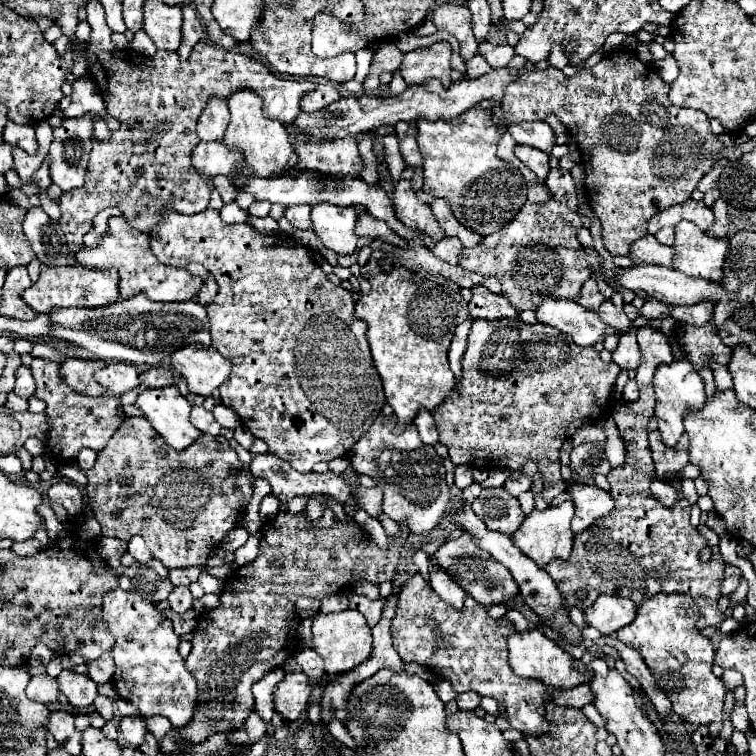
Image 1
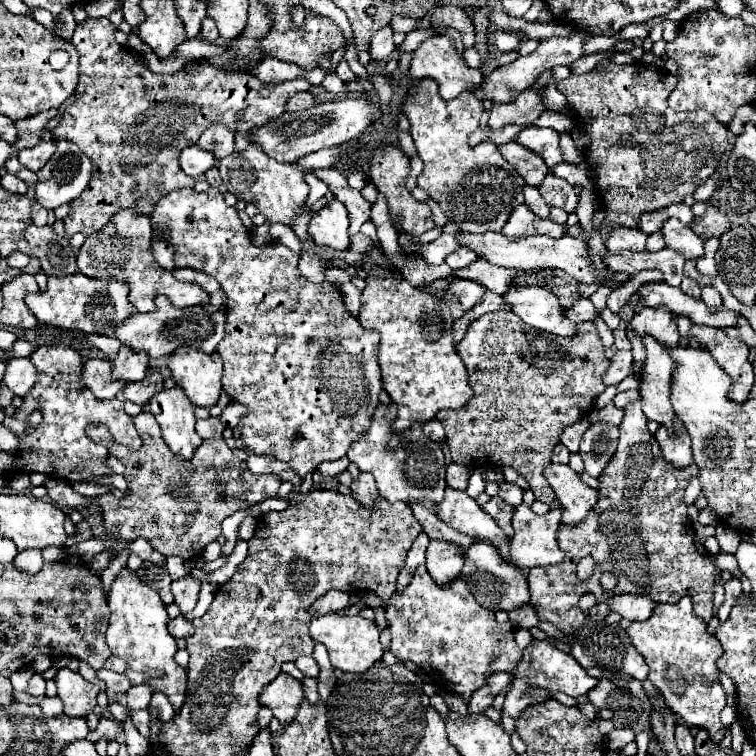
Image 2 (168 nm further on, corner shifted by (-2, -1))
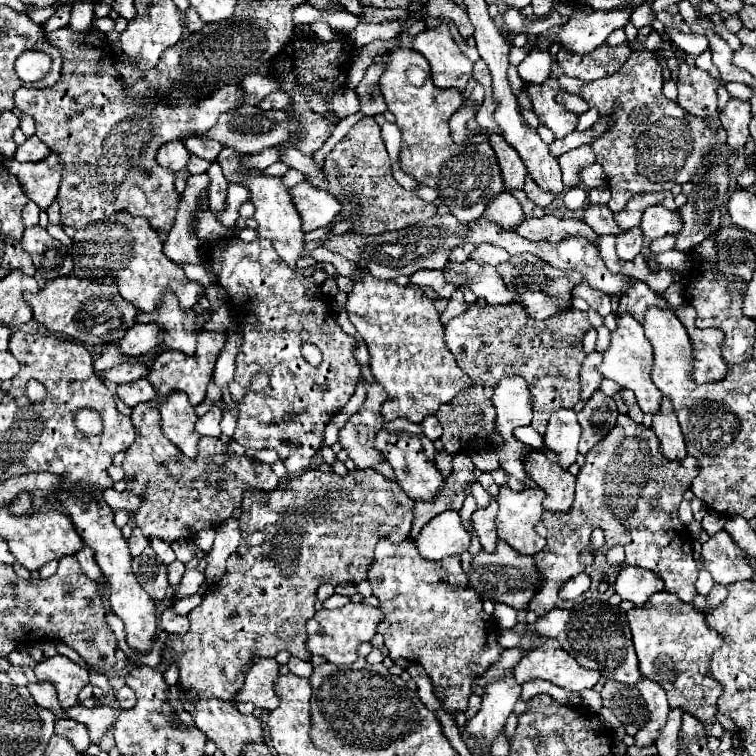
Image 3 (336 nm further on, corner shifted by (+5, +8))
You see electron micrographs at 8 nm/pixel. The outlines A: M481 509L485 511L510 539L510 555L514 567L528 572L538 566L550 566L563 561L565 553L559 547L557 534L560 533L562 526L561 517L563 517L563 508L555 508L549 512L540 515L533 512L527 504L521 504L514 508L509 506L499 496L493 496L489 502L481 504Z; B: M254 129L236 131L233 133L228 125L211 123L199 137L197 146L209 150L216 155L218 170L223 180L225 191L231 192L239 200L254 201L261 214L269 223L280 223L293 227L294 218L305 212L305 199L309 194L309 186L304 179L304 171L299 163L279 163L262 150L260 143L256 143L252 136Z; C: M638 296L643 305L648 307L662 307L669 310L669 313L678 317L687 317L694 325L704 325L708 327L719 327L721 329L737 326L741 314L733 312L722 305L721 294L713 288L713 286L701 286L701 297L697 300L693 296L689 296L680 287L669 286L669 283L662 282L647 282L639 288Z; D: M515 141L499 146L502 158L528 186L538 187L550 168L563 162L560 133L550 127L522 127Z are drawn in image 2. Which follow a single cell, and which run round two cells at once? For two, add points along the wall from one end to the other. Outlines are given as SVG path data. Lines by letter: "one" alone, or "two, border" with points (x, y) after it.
A: two, border (514, 508), (511, 516), (513, 534), (510, 539)
B: two, border (235, 133), (233, 136), (233, 151), (219, 159)
C: two, border (700, 297), (713, 309), (718, 305), (722, 305)
D: two, border (513, 141), (532, 149), (549, 169)

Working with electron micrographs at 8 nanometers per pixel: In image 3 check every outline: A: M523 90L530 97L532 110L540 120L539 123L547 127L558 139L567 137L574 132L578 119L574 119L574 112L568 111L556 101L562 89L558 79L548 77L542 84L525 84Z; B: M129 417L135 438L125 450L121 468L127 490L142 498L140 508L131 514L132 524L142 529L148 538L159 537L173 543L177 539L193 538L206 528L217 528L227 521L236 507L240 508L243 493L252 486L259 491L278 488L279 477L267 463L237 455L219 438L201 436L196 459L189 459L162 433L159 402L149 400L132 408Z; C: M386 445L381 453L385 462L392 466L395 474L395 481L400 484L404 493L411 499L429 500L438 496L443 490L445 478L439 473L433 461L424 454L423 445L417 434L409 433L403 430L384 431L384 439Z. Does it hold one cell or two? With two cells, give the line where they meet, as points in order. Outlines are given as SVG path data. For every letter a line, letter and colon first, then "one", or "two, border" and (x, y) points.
A: one
B: one
C: one

